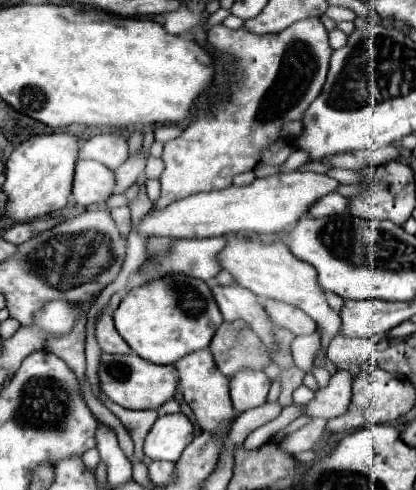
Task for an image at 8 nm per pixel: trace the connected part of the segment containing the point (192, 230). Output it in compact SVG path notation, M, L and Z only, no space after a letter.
M282 172L266 178L256 178L248 186L228 186L224 190L200 192L174 204L168 204L164 210L148 212L136 226L136 232L142 238L164 236L164 238L210 238L226 236L236 232L258 232L258 234L276 234L290 230L306 210L320 200L324 194L330 194L338 188L338 182L326 174L314 172Z

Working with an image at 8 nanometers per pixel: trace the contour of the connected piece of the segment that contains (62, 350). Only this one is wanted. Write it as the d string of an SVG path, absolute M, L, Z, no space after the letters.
M82 320L82 324L76 324L68 336L52 338L48 342L48 350L54 352L56 356L60 356L70 366L70 370L78 376L80 382L84 380L84 372L86 372L84 338L86 338L86 324Z

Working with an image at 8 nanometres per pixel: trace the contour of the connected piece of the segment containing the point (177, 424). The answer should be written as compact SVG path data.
M164 414L158 416L150 428L144 442L144 454L152 460L176 462L192 438L194 428L184 414Z

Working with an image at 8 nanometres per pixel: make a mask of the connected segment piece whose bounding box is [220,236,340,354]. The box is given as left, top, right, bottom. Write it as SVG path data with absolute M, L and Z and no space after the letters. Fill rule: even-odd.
M230 236L230 242L220 254L220 264L224 270L228 270L234 280L254 292L258 298L274 298L282 300L286 304L292 304L300 310L304 310L316 326L322 330L321 349L326 354L330 340L340 330L340 314L332 310L318 286L318 278L314 272L314 266L298 260L284 242L274 244L262 244L254 238L242 238L242 236Z

